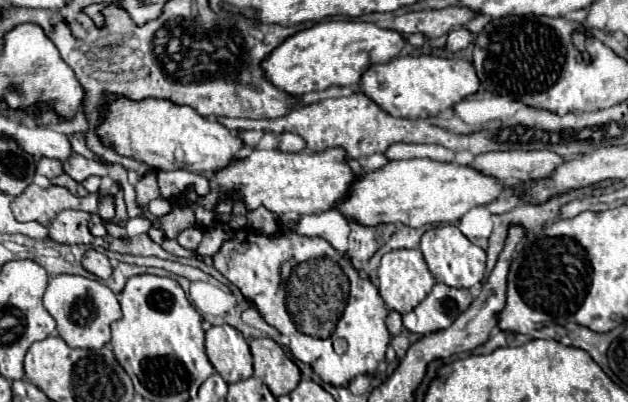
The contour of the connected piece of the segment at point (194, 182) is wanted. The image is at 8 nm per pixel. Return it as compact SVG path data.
M182 169L174 172L158 171L157 182L161 187L161 195L165 199L175 199L175 195L181 195L183 191L187 191L187 187L191 187L193 191L199 191L199 195L203 195L203 191L207 191L207 179L205 177Z

